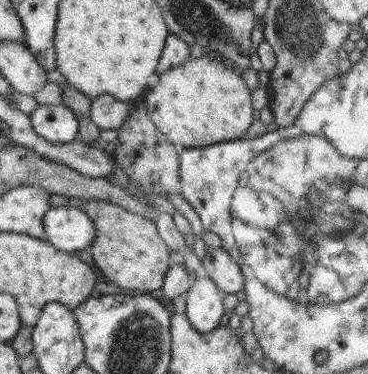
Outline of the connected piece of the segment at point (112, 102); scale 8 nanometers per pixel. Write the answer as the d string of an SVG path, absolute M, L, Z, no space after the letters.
M99 95L91 100L91 120L101 129L116 129L129 116L131 104L115 97Z

